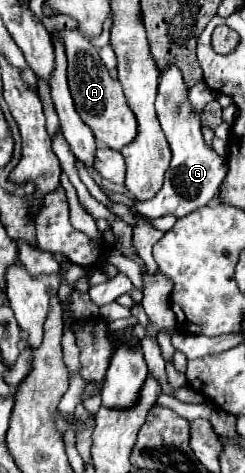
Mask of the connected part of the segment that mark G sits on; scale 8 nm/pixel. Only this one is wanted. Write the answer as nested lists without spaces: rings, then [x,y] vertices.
[[[174,65],[162,71],[160,85],[158,85],[158,97],[156,97],[156,113],[166,133],[166,139],[170,143],[172,161],[170,161],[170,169],[166,171],[164,187],[160,189],[160,193],[150,201],[136,203],[134,209],[146,217],[162,217],[162,215],[184,217],[200,207],[206,207],[216,197],[218,185],[224,181],[228,173],[226,159],[216,155],[206,145],[202,131],[200,131],[200,119],[198,115],[192,113],[192,107],[188,103],[188,87],[184,85],[180,69]]]

